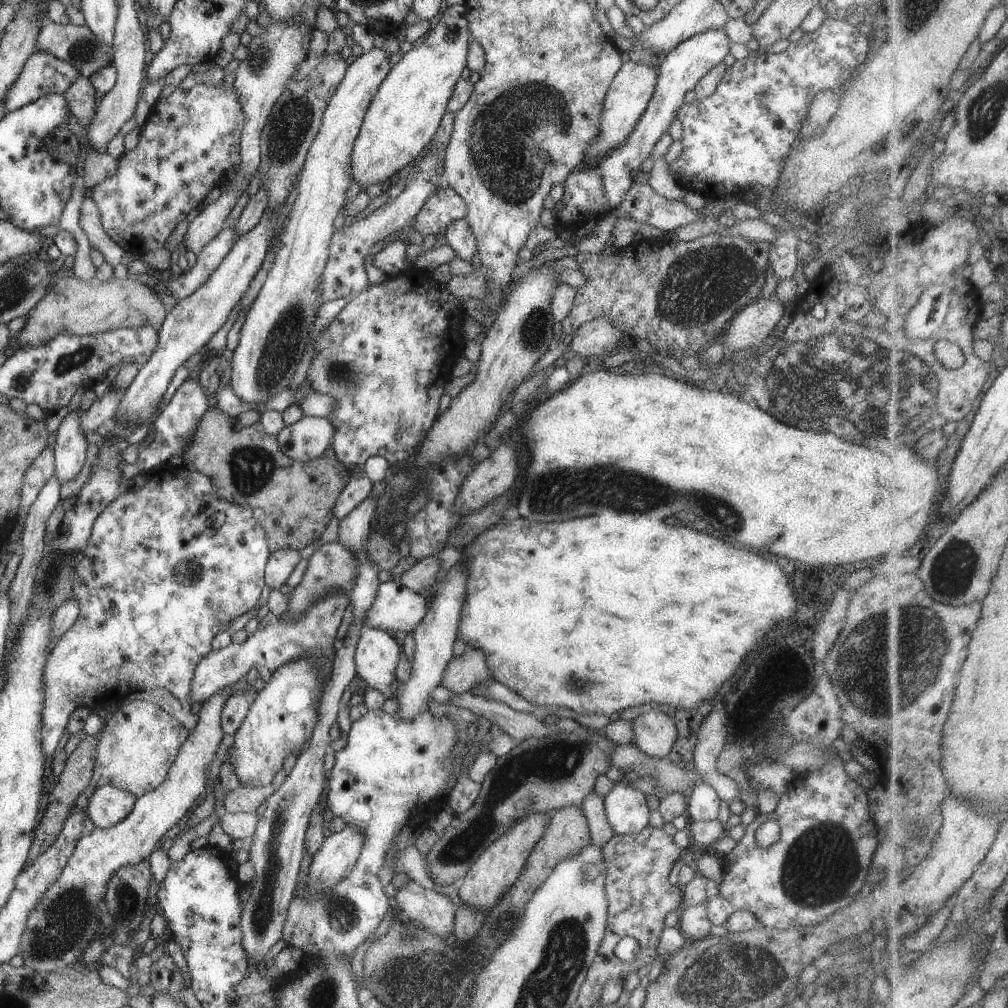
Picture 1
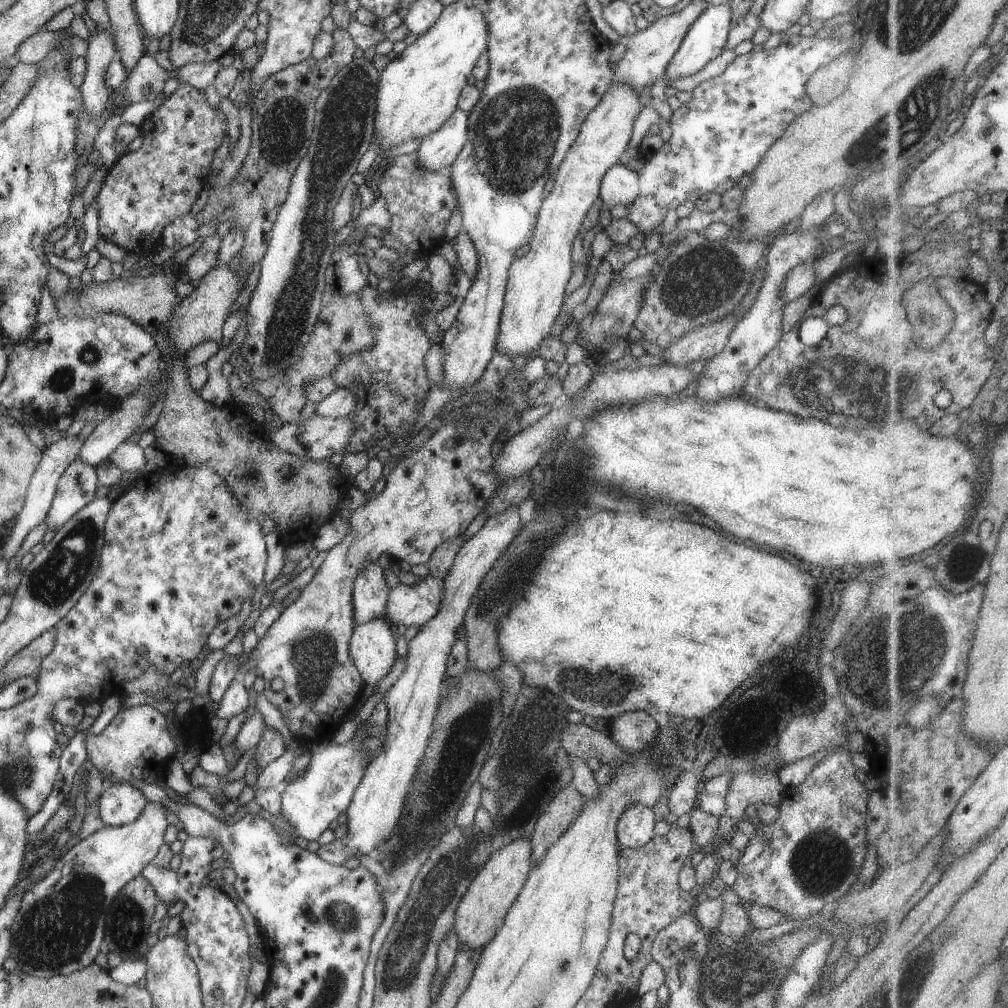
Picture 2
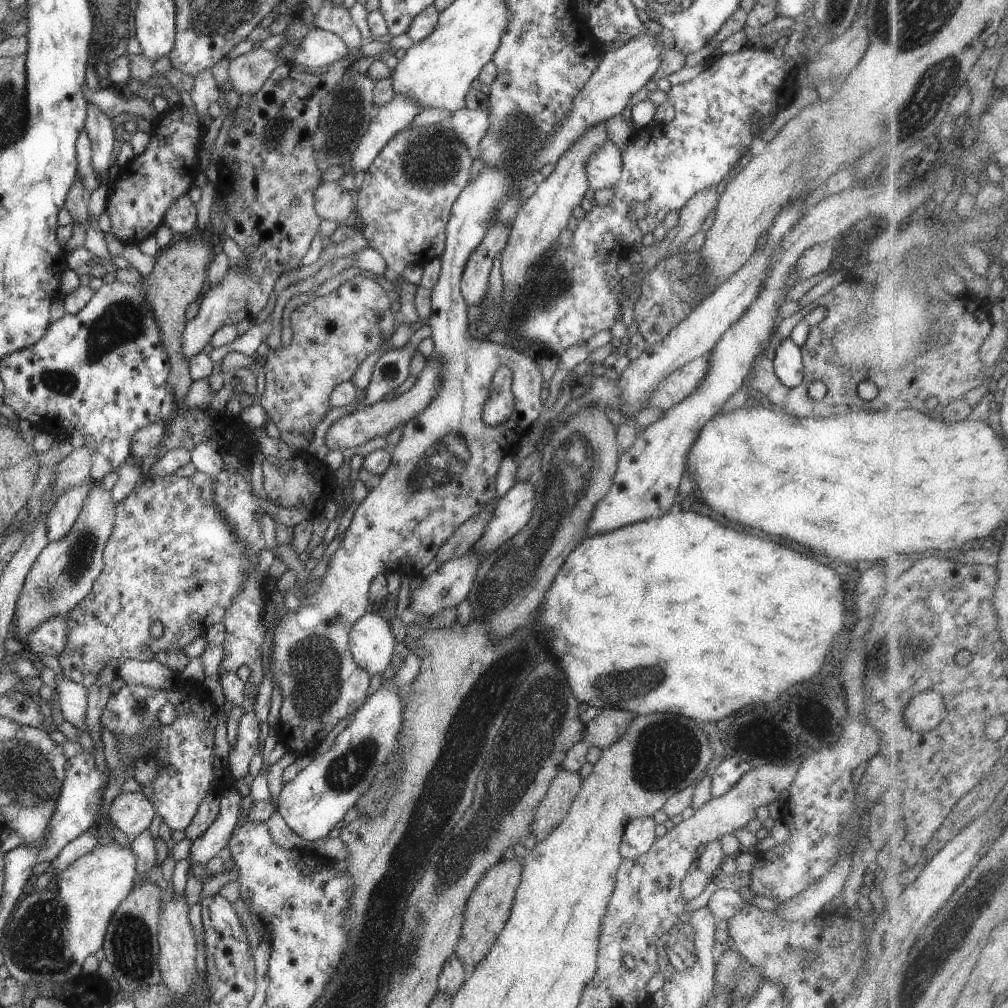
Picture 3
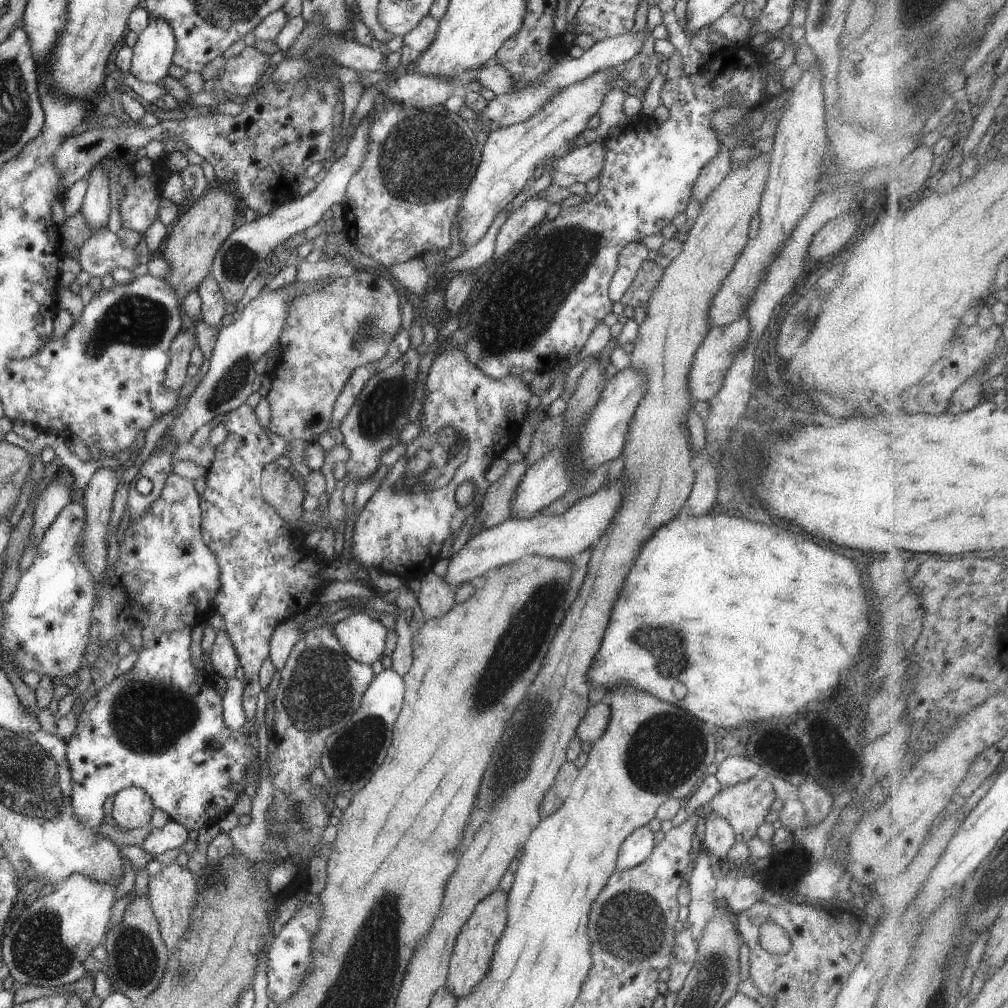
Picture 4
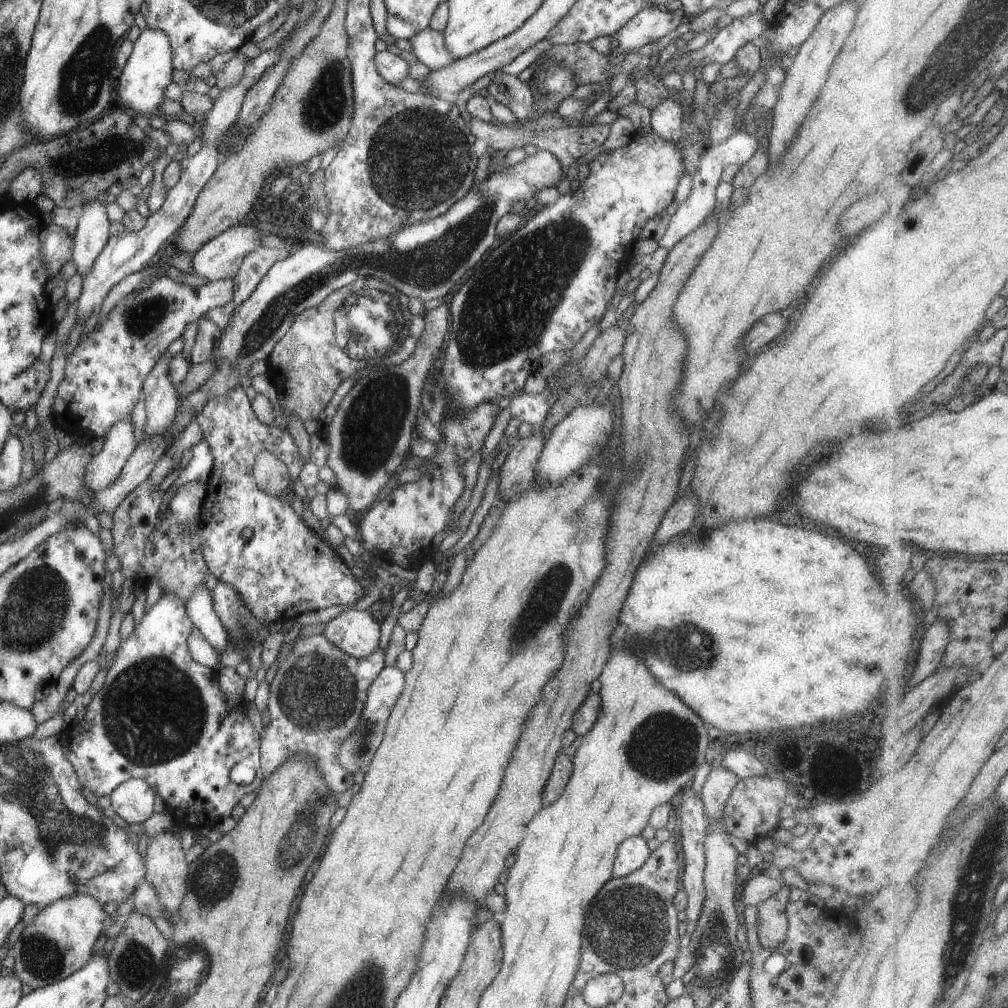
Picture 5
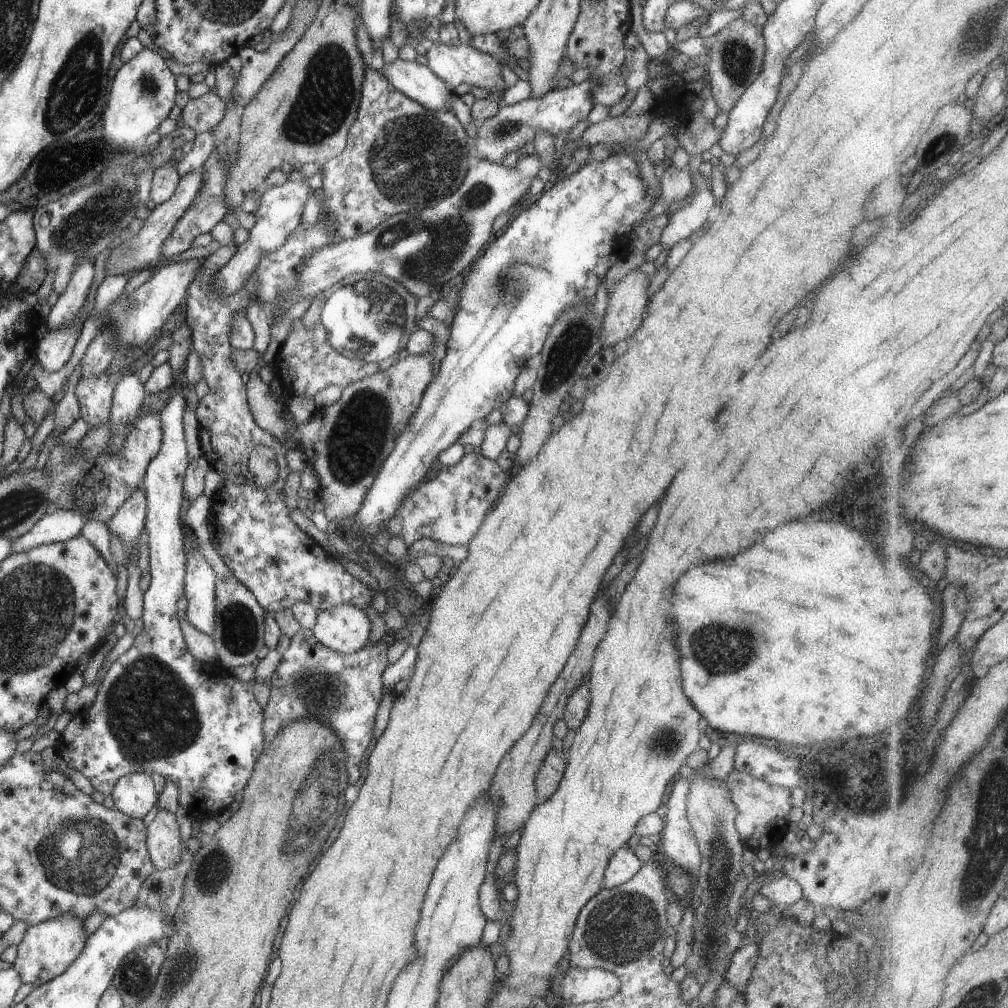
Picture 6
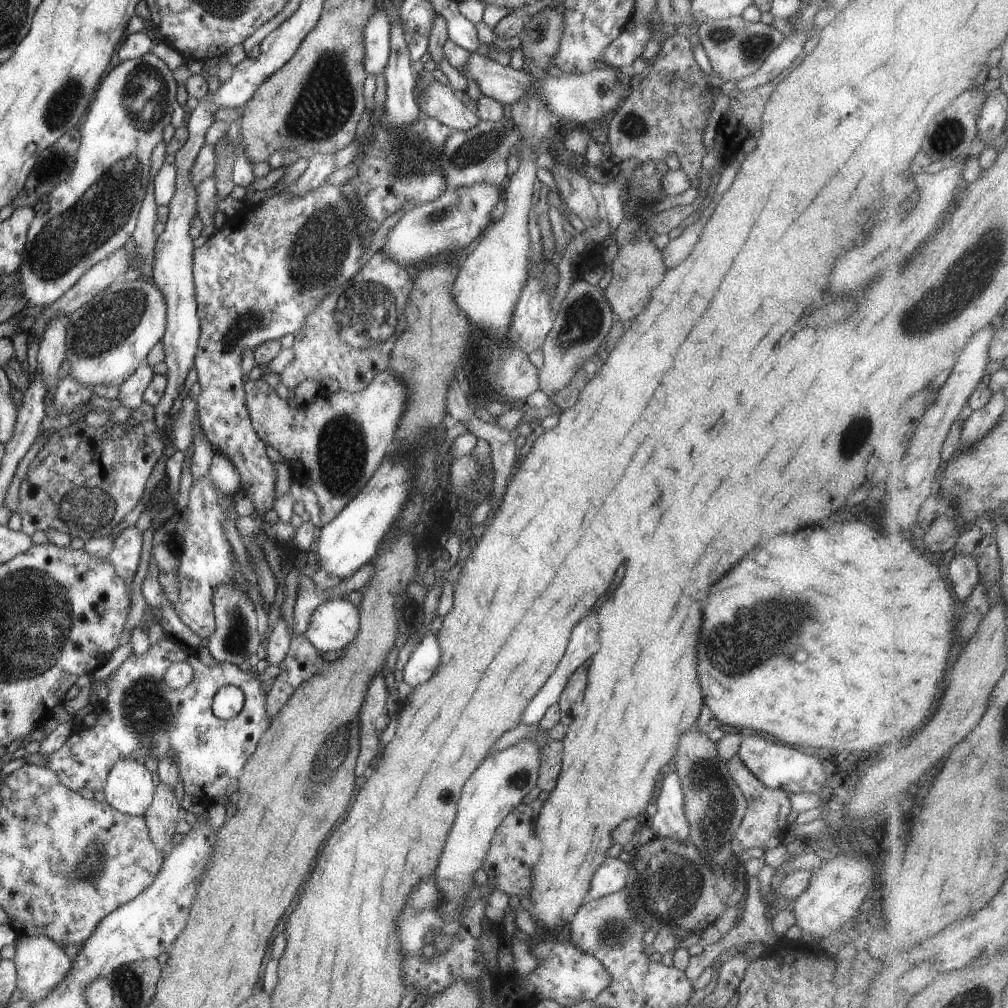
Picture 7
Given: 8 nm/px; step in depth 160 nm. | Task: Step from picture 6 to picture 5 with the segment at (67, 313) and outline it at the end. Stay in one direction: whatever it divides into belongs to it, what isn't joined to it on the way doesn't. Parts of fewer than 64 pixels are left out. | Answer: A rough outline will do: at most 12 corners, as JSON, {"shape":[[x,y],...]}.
{"shape":[[103,203],[81,206],[71,260],[87,276],[109,235]]}

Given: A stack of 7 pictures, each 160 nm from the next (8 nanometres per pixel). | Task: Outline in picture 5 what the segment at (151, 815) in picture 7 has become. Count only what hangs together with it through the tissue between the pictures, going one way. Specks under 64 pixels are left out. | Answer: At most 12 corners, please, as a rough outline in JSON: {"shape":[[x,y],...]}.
{"shape":[[161,830],[145,849],[149,880],[172,923],[188,864],[179,838]]}

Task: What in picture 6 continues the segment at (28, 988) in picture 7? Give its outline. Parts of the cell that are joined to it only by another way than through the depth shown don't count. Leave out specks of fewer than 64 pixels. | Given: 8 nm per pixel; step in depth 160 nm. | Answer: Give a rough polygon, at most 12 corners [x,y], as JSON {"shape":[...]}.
{"shape":[[63,913],[28,927],[12,963],[36,987],[84,947],[83,920]]}

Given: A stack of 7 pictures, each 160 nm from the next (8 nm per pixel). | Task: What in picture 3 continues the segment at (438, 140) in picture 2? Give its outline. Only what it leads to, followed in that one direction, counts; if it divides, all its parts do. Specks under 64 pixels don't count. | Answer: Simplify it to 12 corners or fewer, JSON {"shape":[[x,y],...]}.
{"shape":[[467,107],[439,122],[469,149],[488,127],[487,112]]}

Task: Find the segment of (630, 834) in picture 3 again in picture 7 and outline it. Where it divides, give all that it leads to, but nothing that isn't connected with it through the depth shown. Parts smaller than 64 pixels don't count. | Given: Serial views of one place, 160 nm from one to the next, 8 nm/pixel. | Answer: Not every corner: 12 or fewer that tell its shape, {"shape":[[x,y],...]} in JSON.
{"shape":[[605,857],[583,903],[619,890],[630,865]]}

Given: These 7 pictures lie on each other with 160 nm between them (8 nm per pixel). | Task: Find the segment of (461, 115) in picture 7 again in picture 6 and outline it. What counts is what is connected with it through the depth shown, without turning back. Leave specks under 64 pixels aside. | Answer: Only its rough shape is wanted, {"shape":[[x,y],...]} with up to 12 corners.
{"shape":[[395,59],[381,74],[431,110],[449,109],[443,81],[427,65]]}

